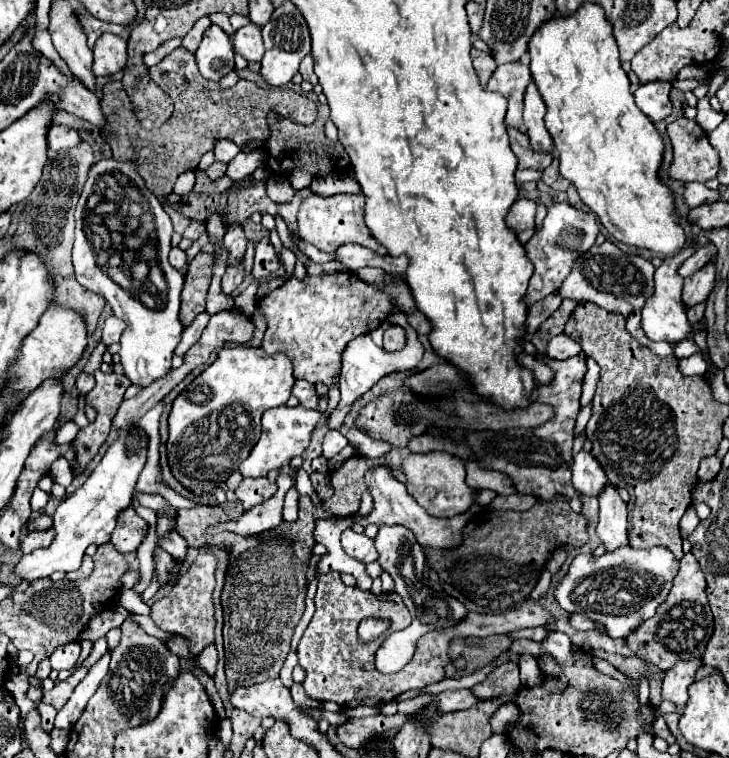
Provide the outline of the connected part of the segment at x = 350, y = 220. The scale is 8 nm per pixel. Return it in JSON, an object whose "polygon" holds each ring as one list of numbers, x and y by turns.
{"polygon":[[310,195,302,201,298,211,298,229,300,237,312,245,316,245,320,251,332,253,336,247,344,243,358,243,364,245,380,255,386,253,386,249,372,237,368,227,364,225,364,195,332,195,332,197,320,197]]}

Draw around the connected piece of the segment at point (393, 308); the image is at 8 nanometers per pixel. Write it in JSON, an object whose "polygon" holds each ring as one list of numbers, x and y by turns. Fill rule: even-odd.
{"polygon":[[334,271,320,277,306,275,304,279,292,277,262,297,260,309,268,319,262,349,268,355,282,351,292,359,296,379,324,383,326,387,332,387,340,373,340,357,346,345,358,335,372,333,390,313,402,311,384,289,362,281,350,271]]}

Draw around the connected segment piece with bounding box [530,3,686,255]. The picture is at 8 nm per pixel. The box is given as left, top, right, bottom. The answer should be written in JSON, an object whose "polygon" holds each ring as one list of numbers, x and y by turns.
{"polygon":[[590,3,582,5,576,15,556,15,544,23,540,31,536,31,530,39,530,57,534,83,538,85,538,91,548,109,544,121,554,141,554,149,558,151,560,175,572,181,580,199,598,215,600,223,616,241,662,255,674,255,680,251,686,243,686,233,674,209,674,193,658,177,664,155,664,141,654,127,656,121,662,121,672,113,672,103,668,99,668,93,672,89,670,83,658,81,640,85,634,93,634,103,628,75,618,59,618,45,612,35,612,25,606,23,604,11,600,11,600,7]]}

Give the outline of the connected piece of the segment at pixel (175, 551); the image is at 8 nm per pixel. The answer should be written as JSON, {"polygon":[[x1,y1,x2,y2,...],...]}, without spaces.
{"polygon":[[172,527,172,531,168,531,168,535,164,535,164,539,160,539,160,547,164,547,164,551,168,551,172,557,176,559,184,559,186,555,186,541,178,535,176,527]]}

